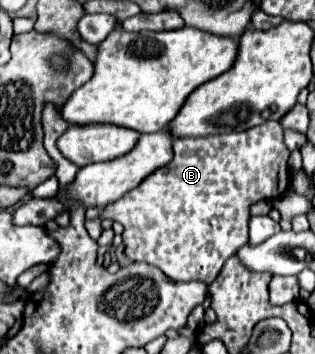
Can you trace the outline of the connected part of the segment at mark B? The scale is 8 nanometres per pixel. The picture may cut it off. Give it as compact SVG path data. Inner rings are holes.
M267 122L243 132L217 134L205 138L185 136L173 142L173 152L175 158L165 168L153 172L135 190L127 192L117 202L101 208L95 220L85 222L85 228L89 236L97 240L98 231L94 224L101 224L103 220L121 222L125 228L125 256L129 260L157 266L171 280L199 280L211 284L217 278L217 272L221 272L225 260L235 254L235 248L249 240L249 206L259 200L273 200L287 190L289 150L283 144L283 128L279 122Z

